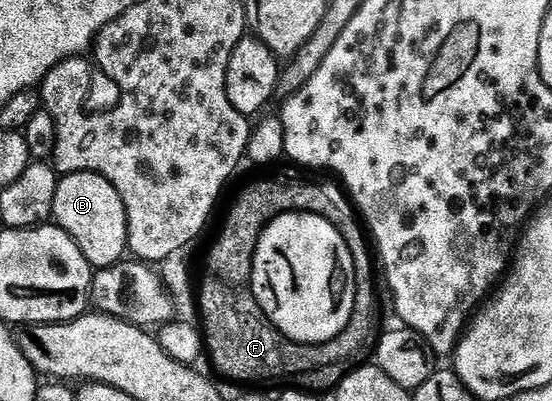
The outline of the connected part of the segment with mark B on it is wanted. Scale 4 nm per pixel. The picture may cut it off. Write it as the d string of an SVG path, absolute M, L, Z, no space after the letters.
M80 171L58 178L52 222L61 227L79 245L94 269L111 268L126 258L129 245L127 213L119 189L95 173Z

